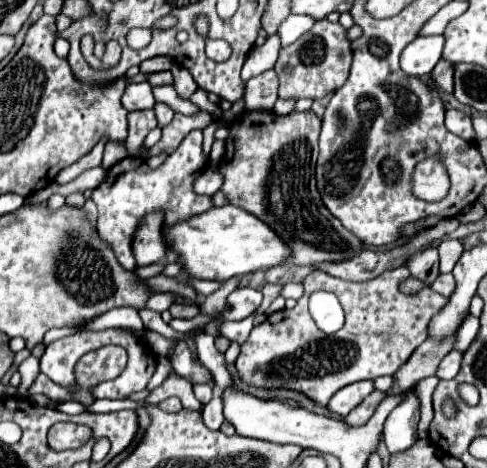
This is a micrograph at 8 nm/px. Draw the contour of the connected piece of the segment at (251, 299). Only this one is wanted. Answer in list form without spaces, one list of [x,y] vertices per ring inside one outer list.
[[[237,288],[227,298],[227,306],[221,314],[221,320],[245,320],[251,316],[263,300],[263,294],[253,288]]]

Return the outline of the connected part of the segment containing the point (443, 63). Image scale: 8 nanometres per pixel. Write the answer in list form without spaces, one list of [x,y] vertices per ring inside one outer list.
[[[439,60],[437,66],[431,70],[431,80],[435,82],[435,88],[439,88],[443,94],[453,92],[453,64],[447,60]]]

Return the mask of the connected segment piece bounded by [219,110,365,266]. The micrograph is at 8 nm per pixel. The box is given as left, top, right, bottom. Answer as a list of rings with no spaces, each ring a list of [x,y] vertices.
[[[243,110],[231,124],[231,132],[225,140],[225,156],[219,162],[219,172],[223,176],[221,192],[229,200],[229,204],[257,216],[291,248],[291,256],[287,264],[297,266],[315,266],[327,260],[347,260],[359,252],[363,252],[365,244],[357,240],[343,224],[331,216],[331,212],[323,206],[317,186],[315,186],[315,162],[319,154],[319,132],[321,120],[315,112],[291,112],[279,116],[275,112],[247,112]]]

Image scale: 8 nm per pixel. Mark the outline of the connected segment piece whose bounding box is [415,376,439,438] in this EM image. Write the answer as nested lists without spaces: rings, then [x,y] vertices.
[[[429,376],[417,382],[417,396],[421,398],[421,420],[419,420],[419,438],[427,438],[427,428],[433,420],[433,390],[439,384],[437,376]]]

